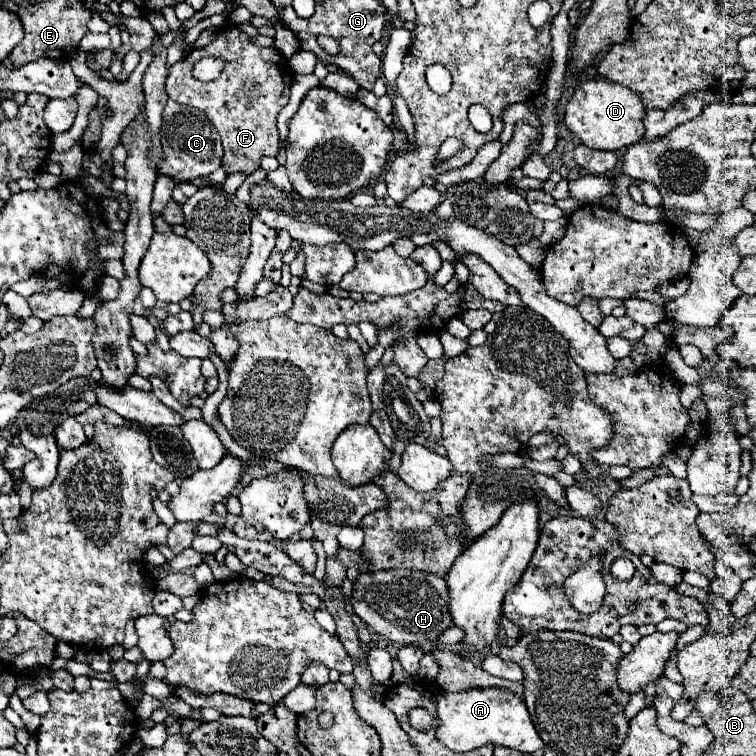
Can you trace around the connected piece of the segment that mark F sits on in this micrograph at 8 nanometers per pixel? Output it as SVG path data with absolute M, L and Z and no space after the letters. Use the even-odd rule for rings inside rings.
M238 27L222 29L214 43L202 49L192 49L184 59L176 61L168 73L166 93L170 99L200 109L212 121L216 131L222 137L224 159L222 167L226 175L244 173L250 175L260 167L262 157L278 155L278 129L276 117L280 109L290 99L290 85L294 73L286 73L286 61L282 53L274 47L256 47L250 37L242 33ZM216 55L226 59L226 67L222 75L212 83L202 83L192 77L192 65L198 57Z

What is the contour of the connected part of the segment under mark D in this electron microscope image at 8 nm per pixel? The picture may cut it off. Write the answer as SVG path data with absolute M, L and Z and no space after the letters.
M582 81L566 105L564 123L574 135L582 139L586 147L620 151L638 143L644 135L644 127L640 125L640 117L644 117L644 111L646 109L644 105L640 105L640 97L636 97L636 93L632 93L624 85L612 81Z

